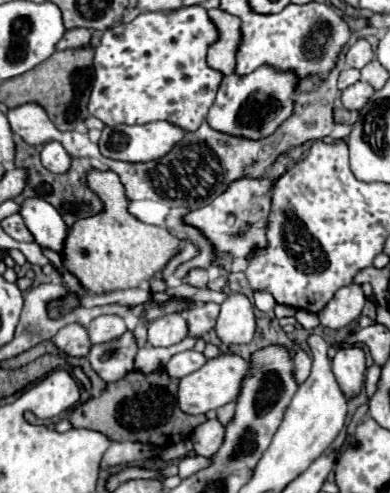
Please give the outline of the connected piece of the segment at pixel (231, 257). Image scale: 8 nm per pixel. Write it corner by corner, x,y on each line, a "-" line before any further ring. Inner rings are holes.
283,154
277,158
277,162
271,166
265,178
261,180
239,180
229,186
219,198
215,198
211,204
207,204
203,210
193,210
191,214
185,216
187,224
197,226
217,248
219,252
219,262
229,270
229,272
243,272
247,268
247,254
255,246
263,246
263,226
267,224
269,216
269,204
271,204
271,190
273,182
287,172
297,160
293,160
289,154
-
227,214
235,216
235,224
227,224

